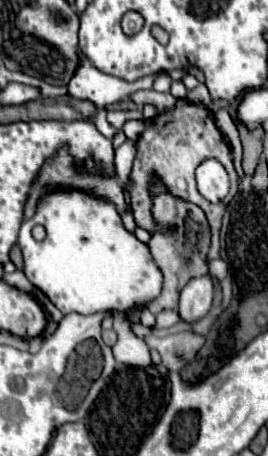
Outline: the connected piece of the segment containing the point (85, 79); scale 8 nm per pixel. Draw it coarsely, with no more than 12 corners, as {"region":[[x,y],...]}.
{"region":[[87,57],[69,81],[69,95],[95,103],[95,126],[111,139],[107,107],[155,77],[127,83],[101,73]]}

